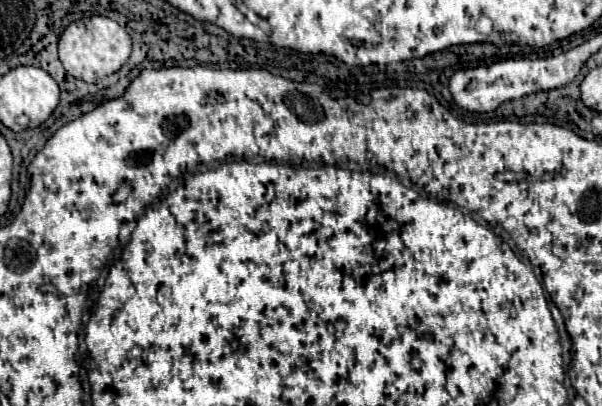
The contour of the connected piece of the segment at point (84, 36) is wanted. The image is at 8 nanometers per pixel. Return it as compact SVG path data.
M83 17L73 21L59 37L59 61L75 79L95 83L97 79L121 69L131 53L131 39L127 31L107 17Z

